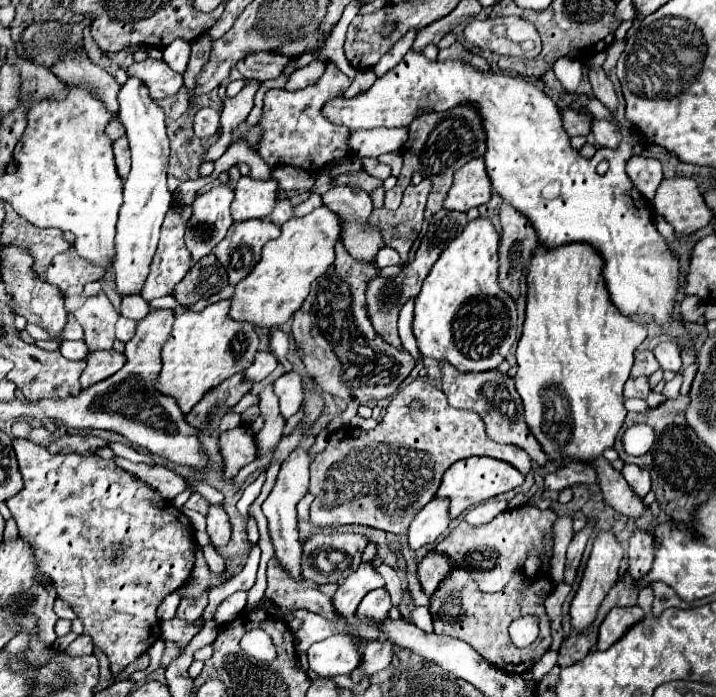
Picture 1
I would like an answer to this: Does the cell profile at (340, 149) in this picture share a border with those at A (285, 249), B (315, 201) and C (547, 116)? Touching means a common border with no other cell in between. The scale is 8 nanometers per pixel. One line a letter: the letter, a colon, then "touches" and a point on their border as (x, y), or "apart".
A: apart
B: apart
C: touches (328, 119)

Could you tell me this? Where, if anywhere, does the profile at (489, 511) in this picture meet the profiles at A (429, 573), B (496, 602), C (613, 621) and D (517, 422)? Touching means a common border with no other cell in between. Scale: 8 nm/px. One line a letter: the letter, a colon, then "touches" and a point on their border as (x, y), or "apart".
A: apart
B: apart
C: apart
D: apart

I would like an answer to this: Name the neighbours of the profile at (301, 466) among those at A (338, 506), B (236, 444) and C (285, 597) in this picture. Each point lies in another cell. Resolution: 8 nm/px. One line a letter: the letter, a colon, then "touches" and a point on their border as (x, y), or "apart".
A: touches (308, 474)
B: apart
C: touches (287, 571)

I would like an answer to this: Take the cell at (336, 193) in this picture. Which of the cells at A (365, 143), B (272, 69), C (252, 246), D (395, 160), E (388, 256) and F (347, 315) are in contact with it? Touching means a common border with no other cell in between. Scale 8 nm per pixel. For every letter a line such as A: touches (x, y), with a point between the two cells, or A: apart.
A: apart
B: apart
C: apart
D: apart
E: touches (377, 252)
F: touches (353, 255)

